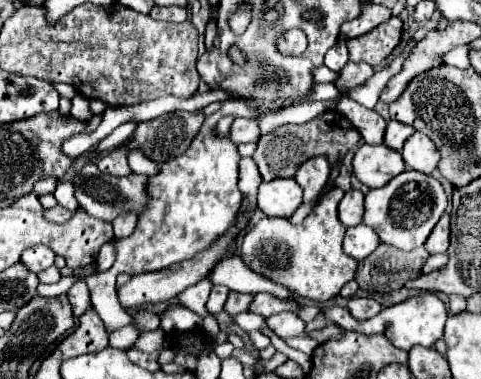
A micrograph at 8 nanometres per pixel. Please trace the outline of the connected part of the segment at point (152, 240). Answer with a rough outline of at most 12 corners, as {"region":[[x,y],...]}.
{"region":[[220,114],[148,176],[114,266],[85,278],[106,332],[132,320],[118,274],[156,272],[236,220],[240,154]]}

